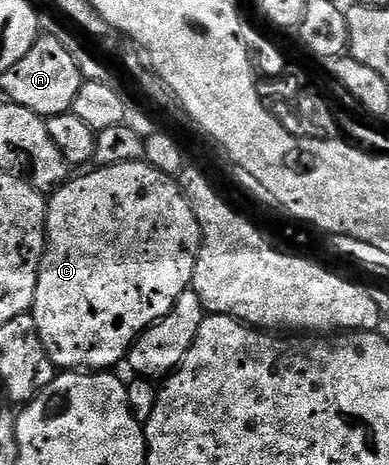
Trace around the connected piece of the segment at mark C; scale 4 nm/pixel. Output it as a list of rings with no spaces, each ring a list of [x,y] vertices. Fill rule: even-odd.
[[[129,162],[115,166],[98,166],[91,174],[82,174],[79,178],[71,177],[49,195],[46,208],[46,255],[42,258],[42,267],[38,269],[38,283],[32,313],[36,328],[40,328],[40,340],[48,348],[48,356],[55,367],[63,371],[80,370],[83,372],[106,372],[118,361],[130,353],[130,346],[154,322],[159,322],[180,300],[180,292],[191,289],[194,280],[194,269],[198,254],[202,250],[202,229],[182,193],[179,183],[169,174],[162,174],[149,162]]]

